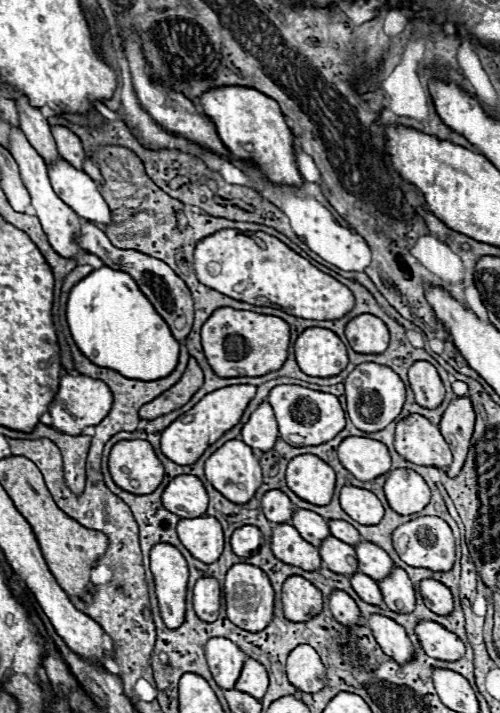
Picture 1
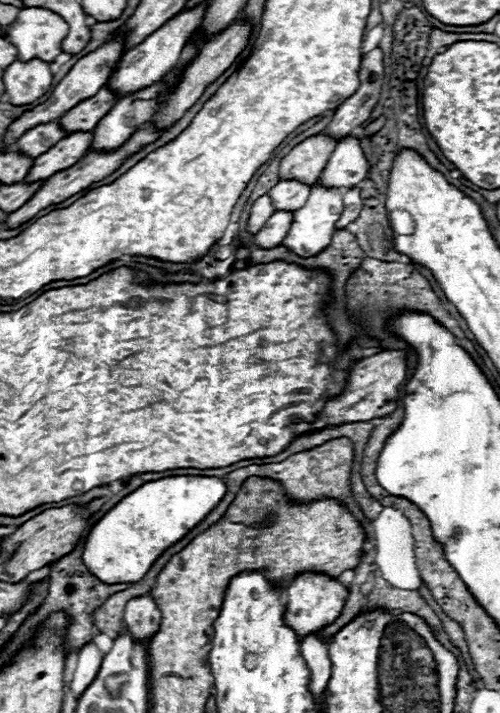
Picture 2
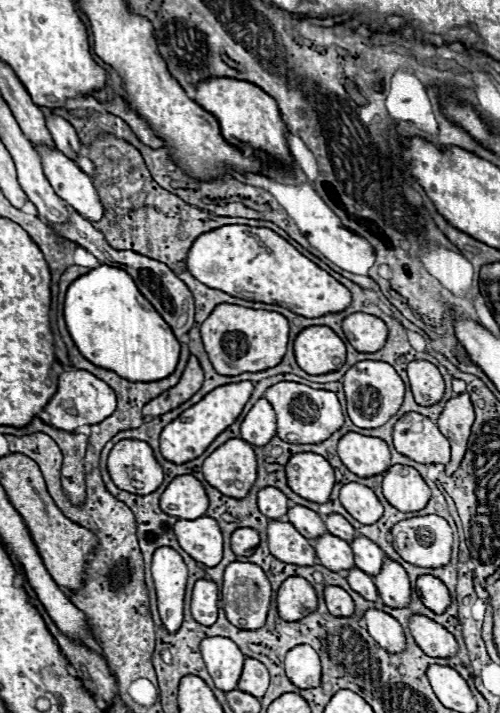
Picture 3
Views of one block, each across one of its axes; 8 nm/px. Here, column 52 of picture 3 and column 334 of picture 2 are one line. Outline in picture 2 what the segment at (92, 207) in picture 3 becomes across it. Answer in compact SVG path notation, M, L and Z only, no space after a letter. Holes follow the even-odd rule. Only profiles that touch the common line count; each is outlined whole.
M354 136L340 140L320 174L320 184L326 188L354 188L368 174L368 160Z

